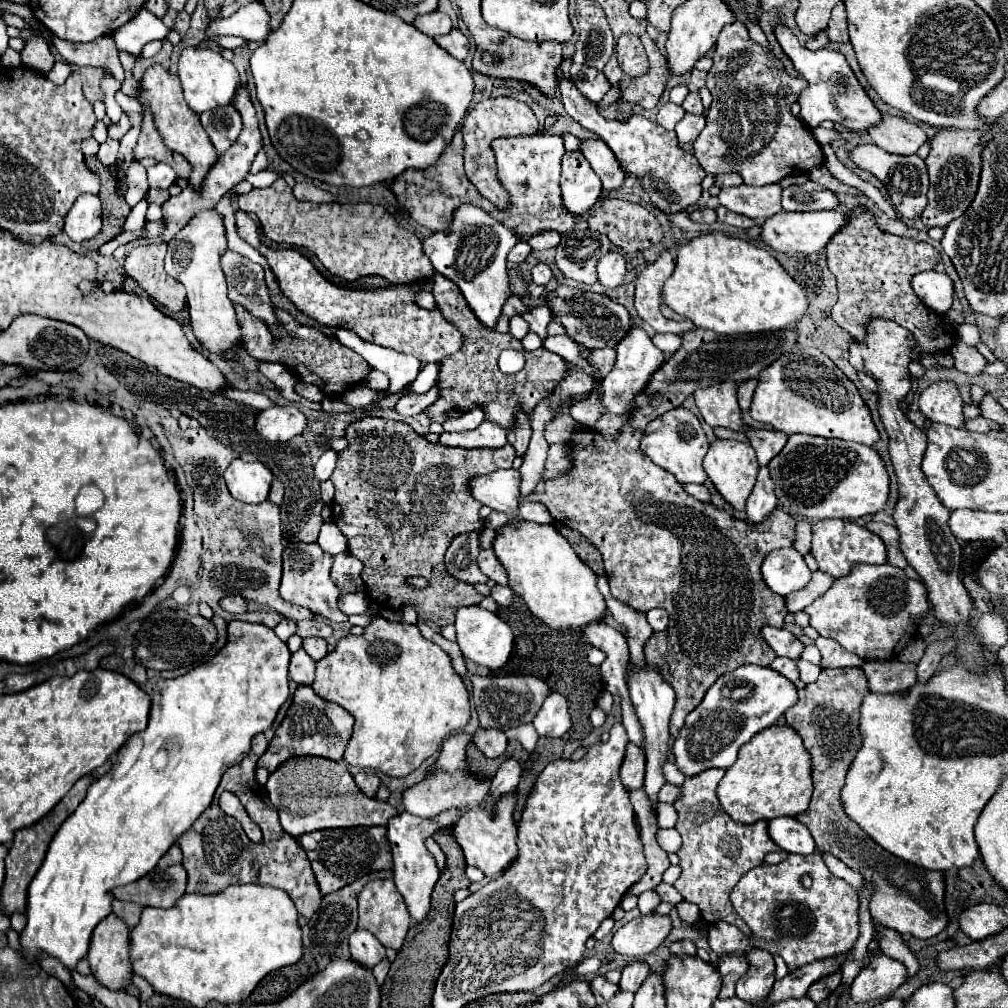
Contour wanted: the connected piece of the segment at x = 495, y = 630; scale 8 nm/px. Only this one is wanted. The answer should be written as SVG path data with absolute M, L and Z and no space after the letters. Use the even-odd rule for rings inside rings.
M479 605L461 607L461 609L457 609L455 627L457 627L457 645L465 659L475 661L477 665L485 665L491 671L495 671L507 663L509 653L513 649L513 631L495 613L479 607Z

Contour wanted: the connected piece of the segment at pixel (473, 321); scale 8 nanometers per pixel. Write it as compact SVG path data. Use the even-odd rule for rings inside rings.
M435 275L433 283L433 295L437 301L437 309L443 313L443 317L453 323L461 333L463 333L463 347L459 353L445 357L441 361L441 371L437 377L437 389L439 397L433 405L429 405L423 415L431 423L445 423L449 417L449 411L459 411L467 413L477 407L483 409L485 421L491 421L499 425L505 431L515 429L517 413L523 411L527 417L533 415L533 409L545 401L547 397L553 395L553 391L559 387L559 383L565 379L569 373L569 365L563 357L547 351L547 349L537 349L537 351L525 351L525 369L521 369L517 375L503 375L497 367L497 357L503 349L521 349L521 341L517 341L511 333L499 333L489 327L485 327L475 313L471 311L469 303L465 297L461 297L461 291L453 281Z

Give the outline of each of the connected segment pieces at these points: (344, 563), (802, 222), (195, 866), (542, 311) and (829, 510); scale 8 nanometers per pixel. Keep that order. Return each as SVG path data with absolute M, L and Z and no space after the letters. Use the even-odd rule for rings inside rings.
M345 551L335 555L331 579L343 593L361 593L365 591L361 571L363 571L363 563Z
M831 209L831 211L813 211L813 213L787 213L781 211L769 221L763 223L761 237L763 241L781 253L817 253L825 249L825 245L831 241L835 233L839 233L849 223L849 213Z
M259 733L257 737L253 737L249 757L245 757L241 765L235 765L225 773L209 809L205 809L201 817L191 825L191 829L179 837L179 845L183 851L183 867L187 871L187 893L219 893L233 883L261 883L281 887L287 893L291 893L291 899L299 911L299 925L305 925L319 909L321 891L313 877L309 859L305 857L305 851L301 849L301 845L297 845L295 837L281 829L277 811L269 805L265 787L255 781L255 765L265 751L267 739L263 733ZM223 791L235 793L245 811L249 813L249 817L261 827L261 843L251 843L243 833L241 825L219 809L217 799Z
M541 305L541 307L531 307L523 319L529 323L529 329L541 337L545 337L545 329L547 329L547 323L551 321L551 311L549 307Z
M789 435L783 451L773 457L769 463L771 479L777 481L775 495L783 509L795 515L803 515L807 519L849 519L855 521L863 515L877 513L885 507L889 495L889 475L879 453L873 447L865 447L861 443L847 443L841 439L825 439L813 435Z

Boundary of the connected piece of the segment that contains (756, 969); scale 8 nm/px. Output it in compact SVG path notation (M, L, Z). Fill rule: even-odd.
M749 949L745 953L749 971L737 981L737 997L749 1003L761 1003L775 983L775 961L769 951Z

